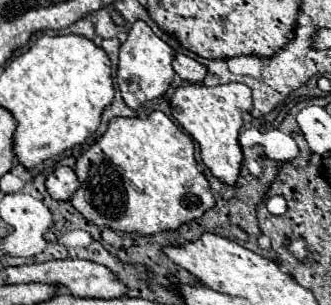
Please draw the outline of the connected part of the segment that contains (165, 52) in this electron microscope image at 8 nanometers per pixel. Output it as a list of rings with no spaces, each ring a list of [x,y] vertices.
[[[136,21],[128,31],[128,39],[120,45],[120,61],[118,61],[118,89],[122,93],[124,103],[130,109],[136,109],[136,103],[146,103],[150,99],[160,97],[172,83],[172,49],[160,37],[152,33],[152,29],[144,21]]]

